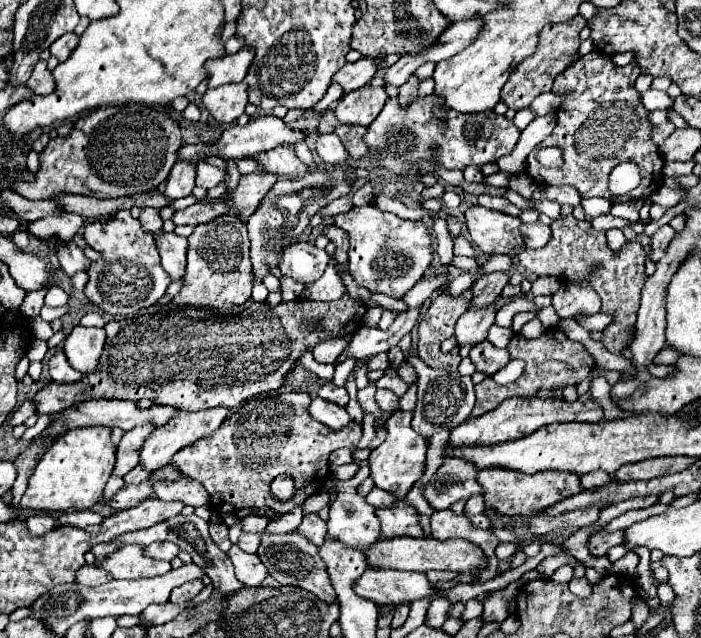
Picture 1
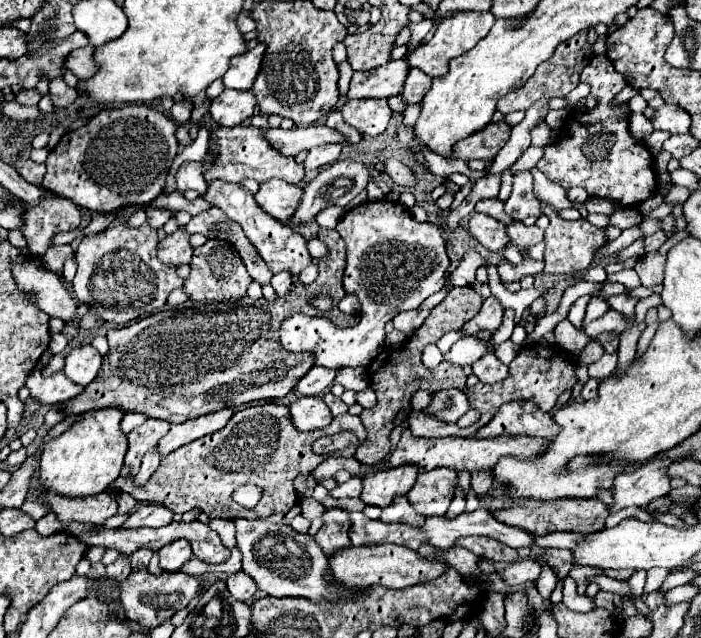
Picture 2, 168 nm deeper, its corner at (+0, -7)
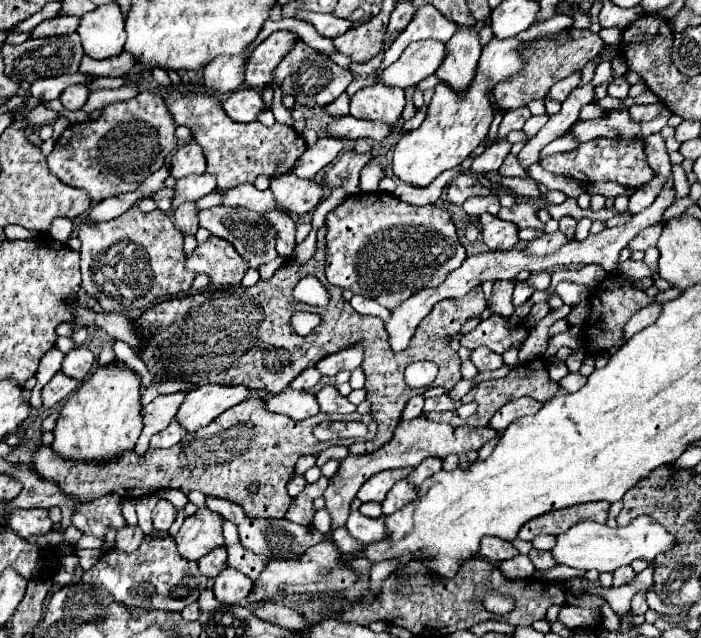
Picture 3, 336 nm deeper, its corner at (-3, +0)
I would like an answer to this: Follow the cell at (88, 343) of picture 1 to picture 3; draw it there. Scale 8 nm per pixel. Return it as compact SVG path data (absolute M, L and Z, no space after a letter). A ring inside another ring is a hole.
M79 347L79 349L73 349L73 351L69 351L69 353L65 355L65 361L63 361L61 371L63 371L65 375L73 377L73 379L83 381L83 379L89 375L89 371L91 371L93 361L95 361L93 353L91 353L87 347Z

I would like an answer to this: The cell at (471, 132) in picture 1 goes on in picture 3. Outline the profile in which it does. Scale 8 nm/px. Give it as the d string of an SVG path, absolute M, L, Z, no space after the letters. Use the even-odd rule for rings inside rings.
M519 107L519 109L511 109L511 111L505 111L503 115L503 121L499 125L499 133L497 133L497 141L505 139L511 131L521 131L525 121L531 117L531 111L527 107Z

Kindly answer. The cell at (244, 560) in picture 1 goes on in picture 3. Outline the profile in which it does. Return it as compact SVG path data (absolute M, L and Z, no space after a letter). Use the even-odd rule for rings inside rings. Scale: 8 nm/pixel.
M225 569L217 575L213 593L221 603L241 603L253 591L253 581L235 569Z

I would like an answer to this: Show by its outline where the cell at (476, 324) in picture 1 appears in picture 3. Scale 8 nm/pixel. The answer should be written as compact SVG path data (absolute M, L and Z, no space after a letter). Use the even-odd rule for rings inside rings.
M495 281L489 309L501 317L511 317L513 315L511 293L513 293L513 285L509 281Z

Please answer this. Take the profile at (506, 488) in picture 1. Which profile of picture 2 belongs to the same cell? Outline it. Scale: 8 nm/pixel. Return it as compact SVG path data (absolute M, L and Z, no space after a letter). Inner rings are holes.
M526 500L526 504L518 504L518 508L502 508L492 512L502 524L522 528L532 536L544 536L550 532L580 532L592 534L604 528L608 508L600 500L552 500L542 504L540 500Z

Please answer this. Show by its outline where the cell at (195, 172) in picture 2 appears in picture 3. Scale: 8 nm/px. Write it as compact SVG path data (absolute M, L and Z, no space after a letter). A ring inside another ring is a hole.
M197 143L181 147L171 157L171 175L175 179L183 179L187 175L201 175L205 171L205 157Z

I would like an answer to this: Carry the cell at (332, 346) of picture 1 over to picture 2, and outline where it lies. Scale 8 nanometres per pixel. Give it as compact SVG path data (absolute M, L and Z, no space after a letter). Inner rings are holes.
M376 200L350 208L338 222L336 230L346 242L346 270L342 276L342 286L346 294L356 294L356 298L362 304L360 323L353 327L338 329L324 317L311 317L302 313L290 314L280 326L280 344L292 352L302 352L302 350L314 352L316 366L324 366L328 370L340 370L348 366L366 368L372 364L372 360L384 346L384 336L386 336L384 324L392 320L398 312L414 310L430 294L436 294L446 282L446 270L450 266L450 258L446 254L442 230L432 222L424 222L424 224L418 222L414 216L410 216L408 208L402 206L400 202Z

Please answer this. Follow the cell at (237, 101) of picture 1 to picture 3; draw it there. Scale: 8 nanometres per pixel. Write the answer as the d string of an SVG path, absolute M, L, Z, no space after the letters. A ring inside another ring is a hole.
M239 87L237 91L229 93L223 101L223 109L227 117L239 123L249 123L257 119L257 113L265 109L265 103L261 99L261 91L251 87Z

